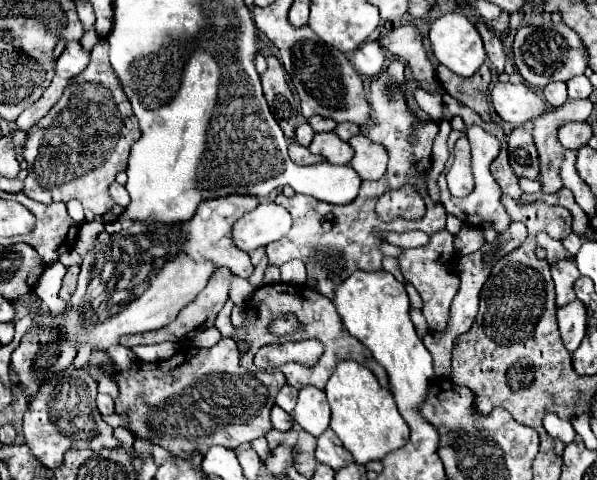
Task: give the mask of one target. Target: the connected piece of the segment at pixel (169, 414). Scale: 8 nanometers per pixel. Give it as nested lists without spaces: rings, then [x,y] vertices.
[[[221,338],[220,342],[218,342],[216,346],[212,346],[212,348],[200,348],[200,350],[194,350],[194,352],[192,352],[192,348],[178,350],[178,354],[174,354],[172,358],[168,358],[168,360],[164,360],[164,362],[154,362],[154,364],[138,362],[138,366],[136,366],[132,372],[128,372],[128,374],[116,372],[116,370],[112,368],[112,362],[110,362],[110,360],[104,362],[102,368],[106,370],[106,374],[110,374],[110,376],[118,382],[120,396],[118,396],[118,400],[116,400],[116,412],[130,416],[130,424],[128,424],[126,428],[128,428],[134,436],[148,438],[152,444],[158,444],[158,446],[166,448],[166,450],[172,452],[174,456],[192,456],[194,452],[206,454],[206,450],[208,450],[210,446],[214,446],[214,444],[220,444],[220,446],[226,446],[226,448],[232,448],[232,450],[234,450],[234,448],[238,448],[238,446],[244,444],[244,442],[252,442],[252,440],[264,436],[264,434],[272,428],[272,424],[270,424],[270,410],[272,410],[272,406],[274,406],[276,392],[286,384],[286,376],[284,376],[280,370],[270,372],[270,374],[268,374],[268,372],[254,372],[254,374],[250,374],[248,370],[240,368],[238,355],[240,355],[240,353],[239,349],[236,348],[236,342],[232,338]]]

